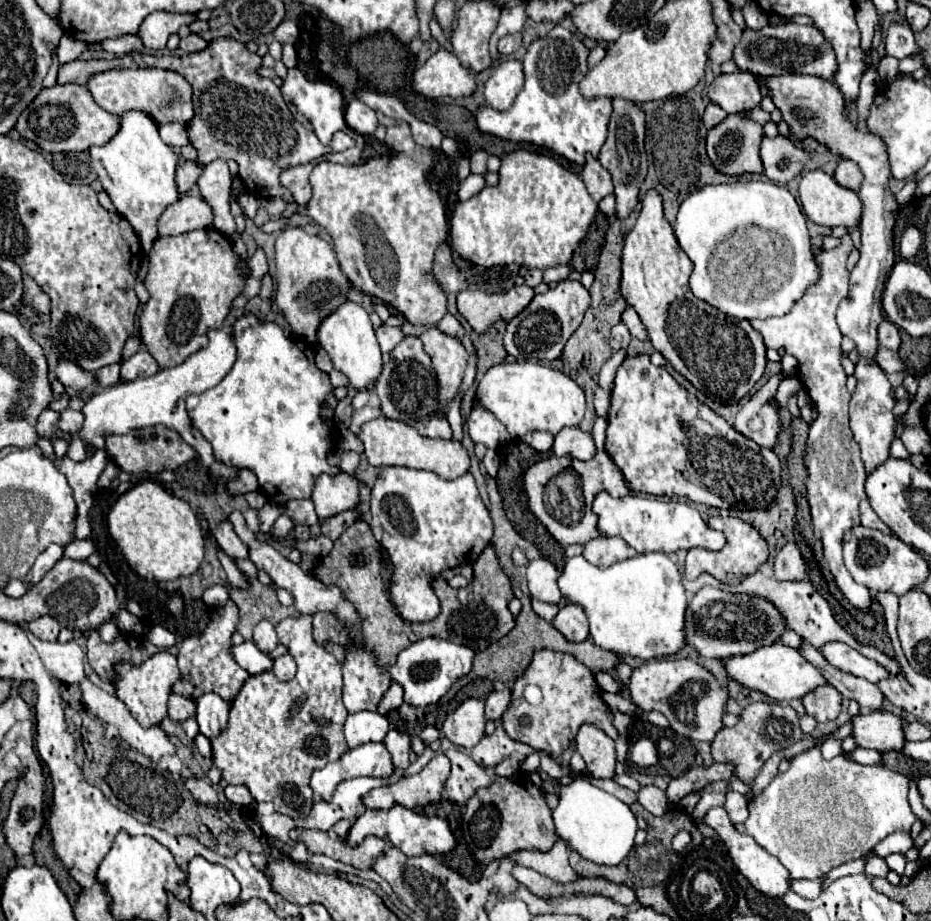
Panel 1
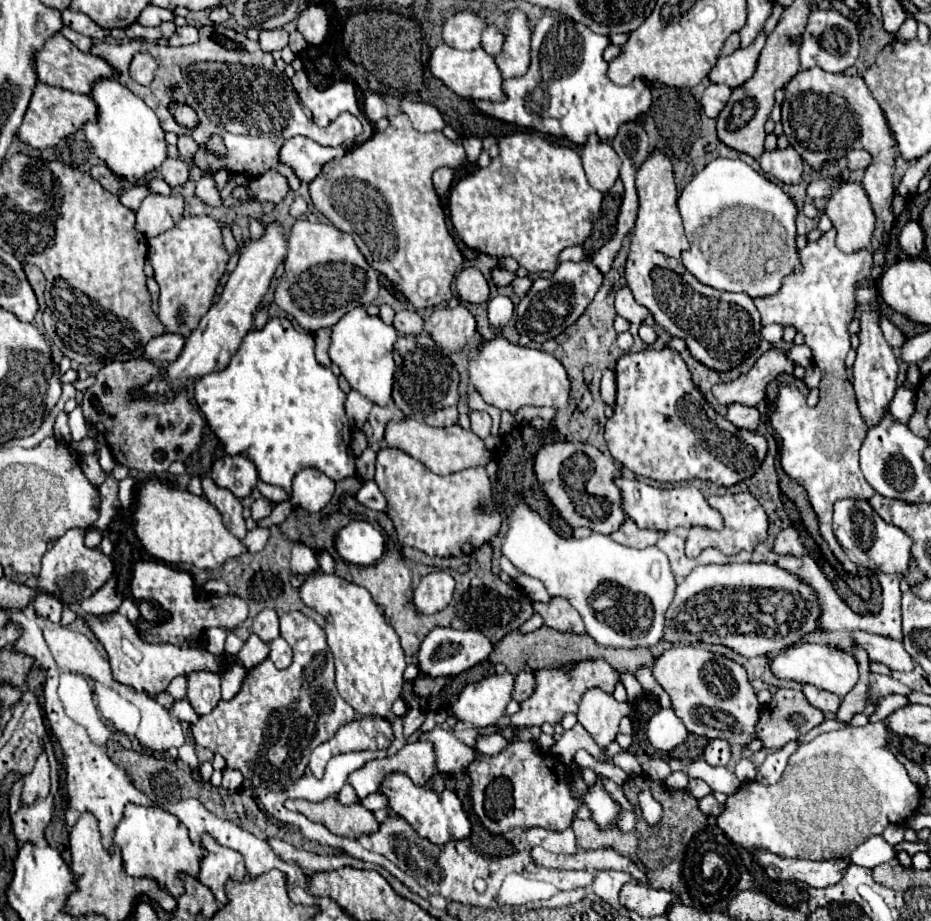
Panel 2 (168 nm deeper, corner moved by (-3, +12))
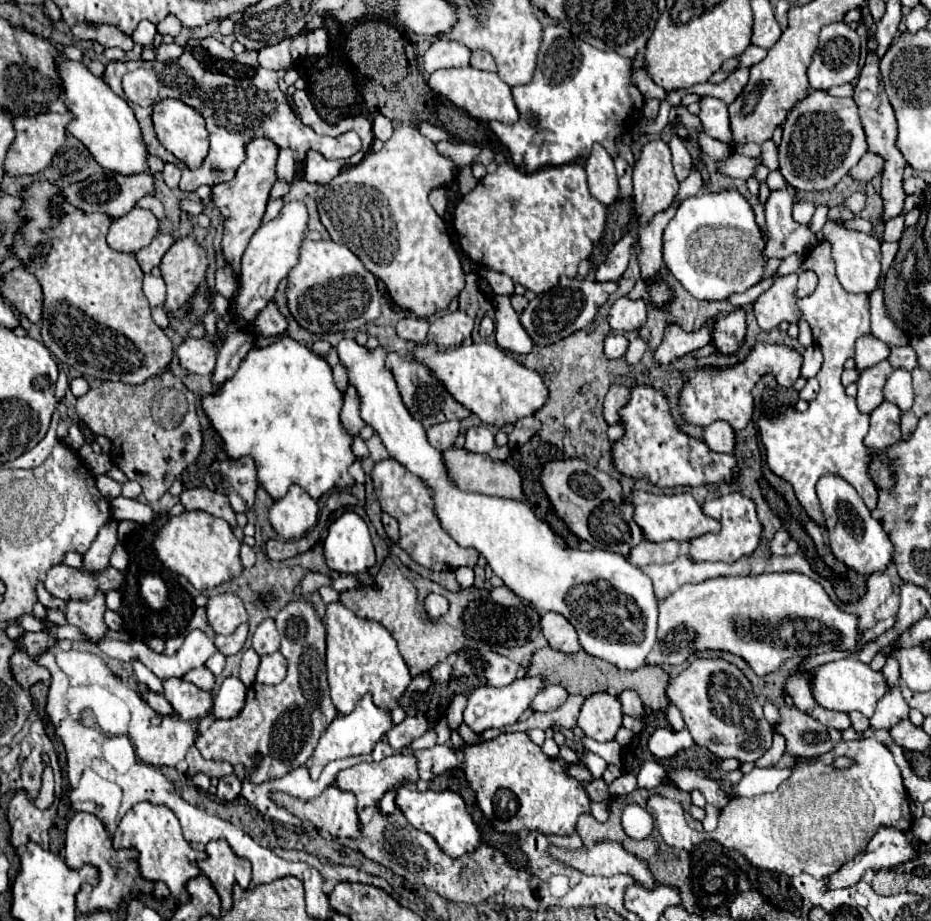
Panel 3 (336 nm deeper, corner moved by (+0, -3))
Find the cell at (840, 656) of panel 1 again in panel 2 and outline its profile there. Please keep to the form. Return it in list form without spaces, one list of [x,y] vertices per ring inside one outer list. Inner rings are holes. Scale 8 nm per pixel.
[[[858,630],[852,634],[852,642],[854,642],[854,646],[864,648],[872,662],[880,662],[880,664],[888,666],[890,670],[910,672],[914,668],[910,654],[906,654],[904,646],[896,640]]]

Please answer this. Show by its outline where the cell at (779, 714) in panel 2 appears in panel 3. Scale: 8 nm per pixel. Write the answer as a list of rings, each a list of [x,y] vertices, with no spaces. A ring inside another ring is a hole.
[[[781,707],[781,721],[777,731],[787,739],[787,753],[793,757],[811,757],[829,753],[837,743],[843,741],[841,731],[825,727],[807,713],[801,713],[795,707]]]

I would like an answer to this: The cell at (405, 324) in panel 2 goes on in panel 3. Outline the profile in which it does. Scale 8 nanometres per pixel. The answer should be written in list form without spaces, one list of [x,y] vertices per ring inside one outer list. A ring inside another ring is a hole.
[[[401,319],[397,323],[397,335],[405,341],[425,343],[427,331],[429,331],[429,321],[427,319]]]

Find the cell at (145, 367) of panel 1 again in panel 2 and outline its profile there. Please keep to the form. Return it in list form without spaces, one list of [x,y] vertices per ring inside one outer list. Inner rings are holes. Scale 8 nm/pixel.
[[[164,334],[164,336],[156,336],[152,338],[146,348],[144,348],[144,356],[146,360],[152,360],[158,366],[166,366],[172,360],[176,360],[176,356],[180,354],[182,346],[184,346],[184,338],[178,334]]]

